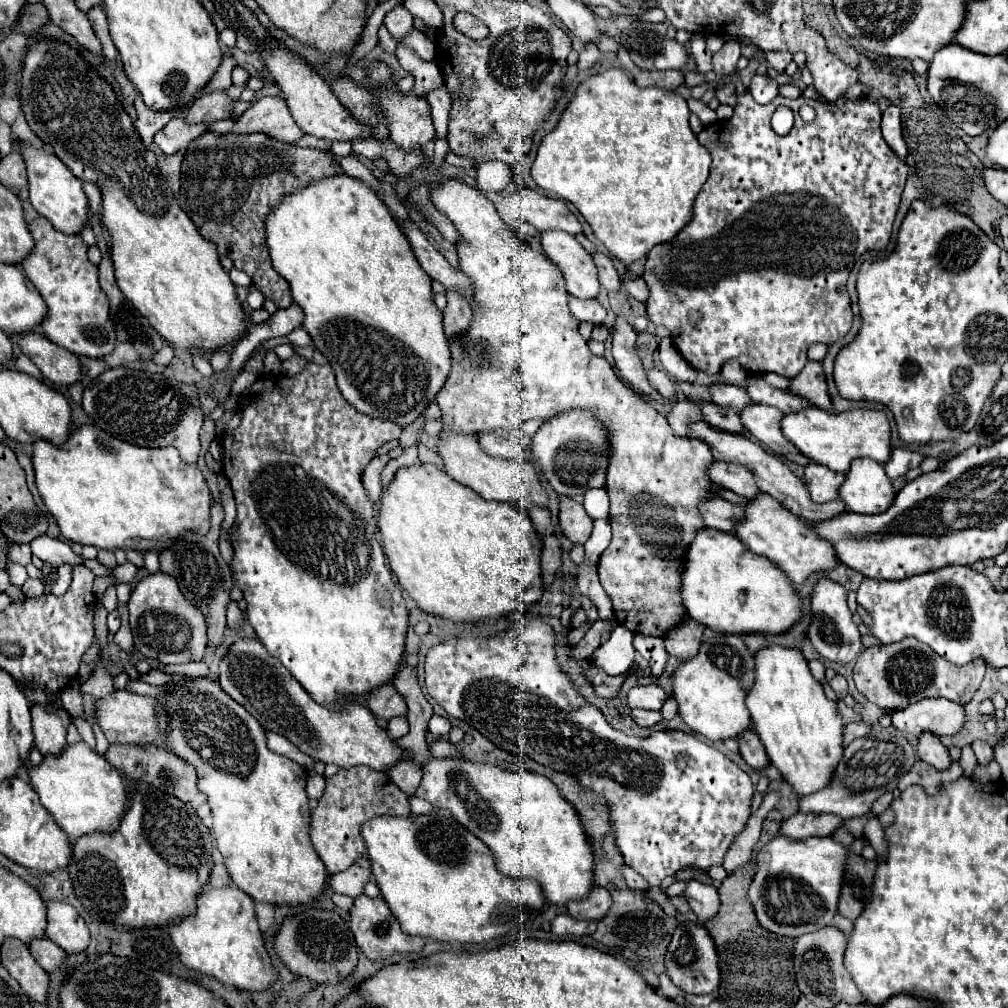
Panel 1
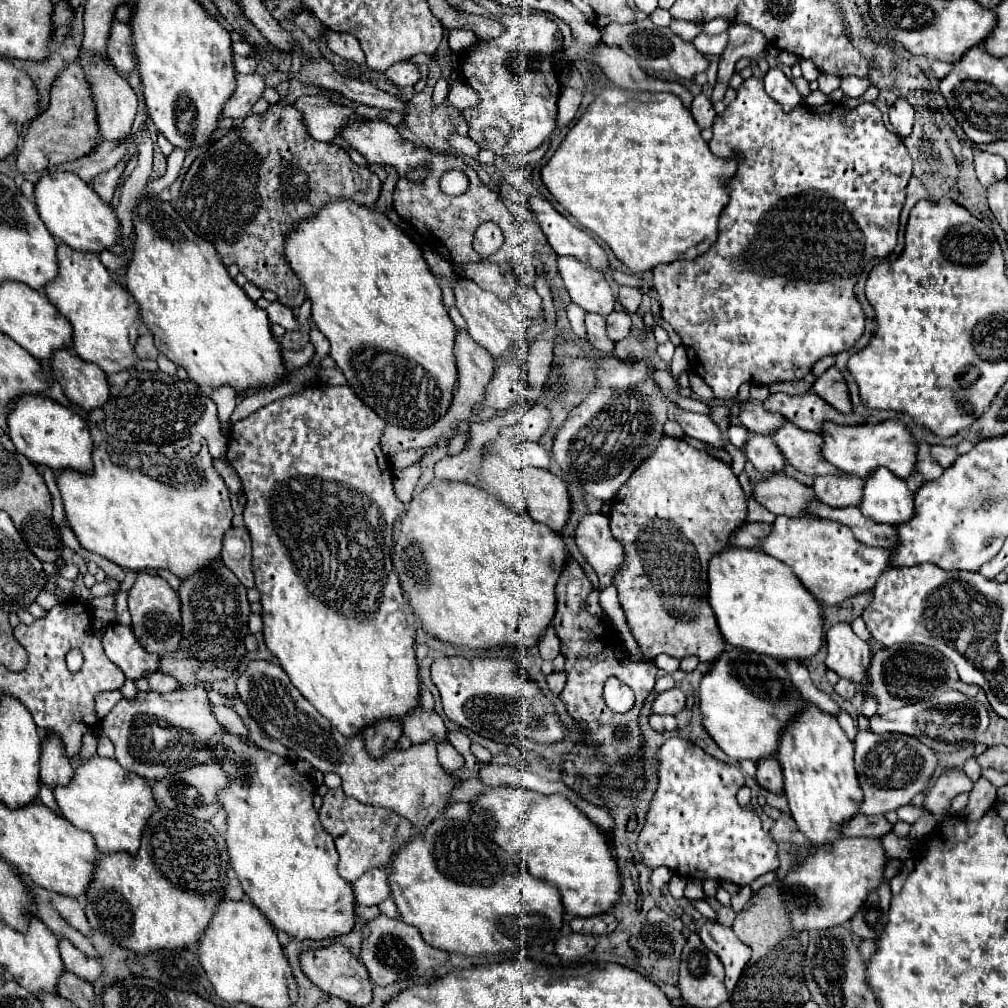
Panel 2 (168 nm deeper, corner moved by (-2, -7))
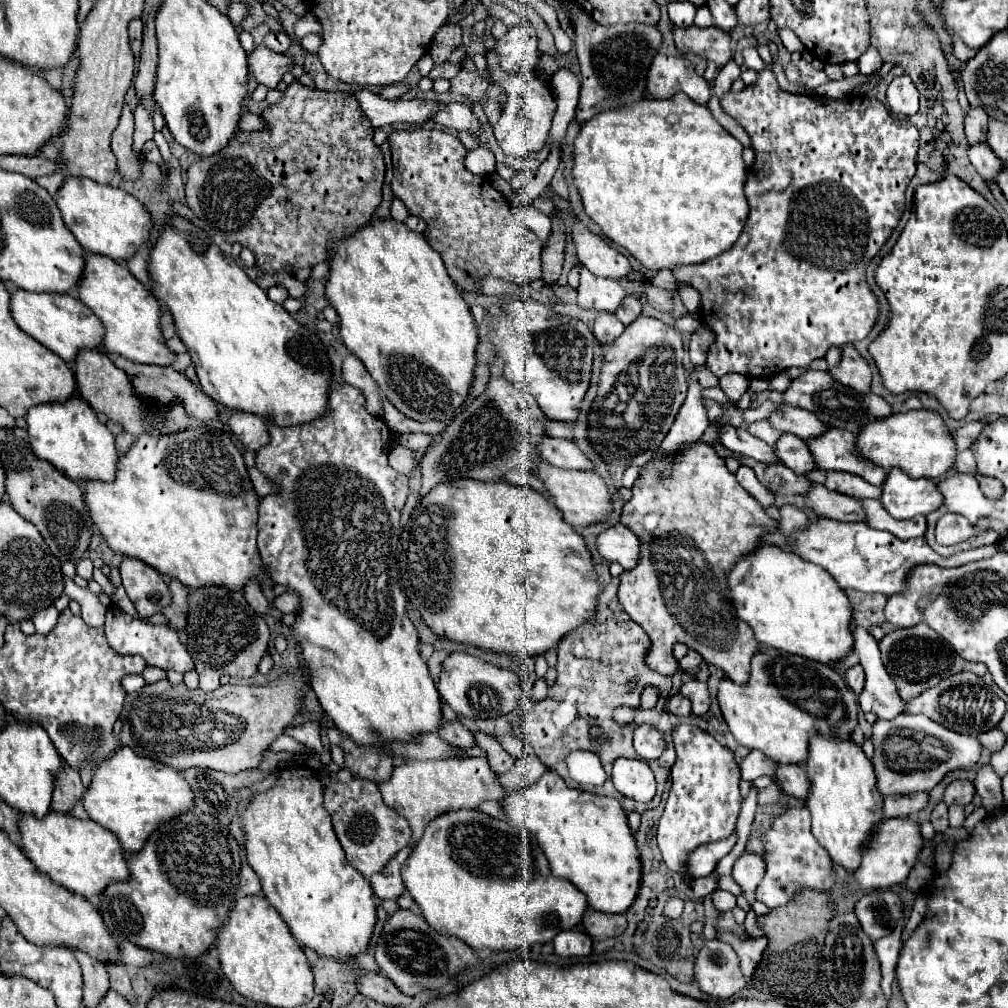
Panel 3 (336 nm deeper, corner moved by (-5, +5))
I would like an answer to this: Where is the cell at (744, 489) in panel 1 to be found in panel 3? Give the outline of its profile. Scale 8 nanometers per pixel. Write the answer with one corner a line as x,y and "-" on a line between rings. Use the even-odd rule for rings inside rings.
811,484
805,502
815,510
815,514
825,516
825,518
833,518
839,522
863,522
865,520
865,510
861,510
861,502
839,494
839,492
831,492
821,484

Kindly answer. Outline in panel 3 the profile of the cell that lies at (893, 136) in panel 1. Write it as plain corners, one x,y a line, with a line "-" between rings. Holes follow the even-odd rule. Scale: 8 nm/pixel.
907,74
897,76
889,84
887,102
895,114
913,116
919,110
919,92

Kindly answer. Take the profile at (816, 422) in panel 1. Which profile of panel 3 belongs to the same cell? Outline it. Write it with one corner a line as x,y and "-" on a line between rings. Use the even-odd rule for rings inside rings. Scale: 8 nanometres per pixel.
907,410
891,414
889,418
867,424
867,428
863,428
857,438
863,458
885,470
901,468
913,478
941,478
955,466
957,458
953,432
945,426
941,414
935,410

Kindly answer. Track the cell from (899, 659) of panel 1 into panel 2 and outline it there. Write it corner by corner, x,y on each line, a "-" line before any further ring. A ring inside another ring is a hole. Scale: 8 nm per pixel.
898,644
898,646
882,648
874,654
874,662
868,670
868,692
878,702
878,714
886,714
888,710
898,710
906,704
930,700
932,696
950,690
974,698
980,688
962,682
950,660
934,652
930,646
922,646
922,644

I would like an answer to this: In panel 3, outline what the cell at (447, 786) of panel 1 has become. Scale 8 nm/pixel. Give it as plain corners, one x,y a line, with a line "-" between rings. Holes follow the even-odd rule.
547,770
539,778
539,782
533,784
531,788
525,788
521,792
507,792
505,798
501,800
501,806
505,810
508,822
527,831
528,822
531,822
531,834
538,836
539,846
543,848
555,878
565,878
573,886
577,886
587,896
589,906
593,906
599,912
607,914
627,912
641,886
641,854
635,836
627,824
627,812
615,798
569,788
567,782
557,772

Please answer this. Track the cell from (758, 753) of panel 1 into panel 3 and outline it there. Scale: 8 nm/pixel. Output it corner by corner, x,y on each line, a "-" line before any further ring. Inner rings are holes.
779,766
777,768
777,778
781,788
785,790
785,794
795,796
799,800
805,800
805,794
809,792
809,776
805,774
803,766

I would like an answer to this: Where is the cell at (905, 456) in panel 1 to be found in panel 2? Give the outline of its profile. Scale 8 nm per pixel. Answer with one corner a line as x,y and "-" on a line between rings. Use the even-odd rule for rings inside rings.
932,446
932,450
930,450
930,456
942,466
942,468
948,468
952,462
954,462
954,458
958,456
956,454
956,448
944,448
944,446

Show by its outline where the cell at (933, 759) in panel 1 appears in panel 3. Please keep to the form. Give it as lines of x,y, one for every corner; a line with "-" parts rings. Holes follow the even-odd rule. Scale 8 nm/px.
955,780
953,784
947,786
945,796
943,796
943,802
949,804
949,806
951,806
951,804
967,806
967,804
971,804
973,796
975,796
975,784
971,784
969,780
963,780
963,782

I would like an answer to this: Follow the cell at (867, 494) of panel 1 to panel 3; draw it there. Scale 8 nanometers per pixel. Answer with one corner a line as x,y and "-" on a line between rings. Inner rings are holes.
891,470
885,484
881,504
893,518
909,520
917,514
931,514
943,504
937,484
927,478
909,478
903,470

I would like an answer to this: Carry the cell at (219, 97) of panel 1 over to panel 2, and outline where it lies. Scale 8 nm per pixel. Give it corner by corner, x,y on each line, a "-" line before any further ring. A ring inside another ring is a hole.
248,74
236,76
236,90
232,94
232,98
226,100
224,108
222,108
222,116
224,118
242,118
248,116
254,102
262,96
264,90
264,78
260,74

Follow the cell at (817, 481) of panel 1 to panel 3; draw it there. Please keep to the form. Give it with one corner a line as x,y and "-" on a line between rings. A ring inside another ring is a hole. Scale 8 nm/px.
827,472
827,484
829,490
837,490
845,496
853,498
879,498
881,488
865,482
861,476
849,474
849,472

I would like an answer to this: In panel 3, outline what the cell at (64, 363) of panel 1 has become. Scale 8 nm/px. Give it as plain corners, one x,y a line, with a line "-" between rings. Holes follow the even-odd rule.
99,350
79,352
75,360
75,378
77,378
77,392
81,394
81,398
87,400
95,412
103,412
113,424
121,426
125,432
133,434
135,438
139,434
175,434
177,430
189,428
189,424
193,422
191,418
187,418
185,408
179,402
173,402
173,406
169,406
169,416
165,416
165,420
149,412
147,404
143,400
137,400
137,392
133,390
129,376
121,372
109,360
109,356
105,356
105,352

